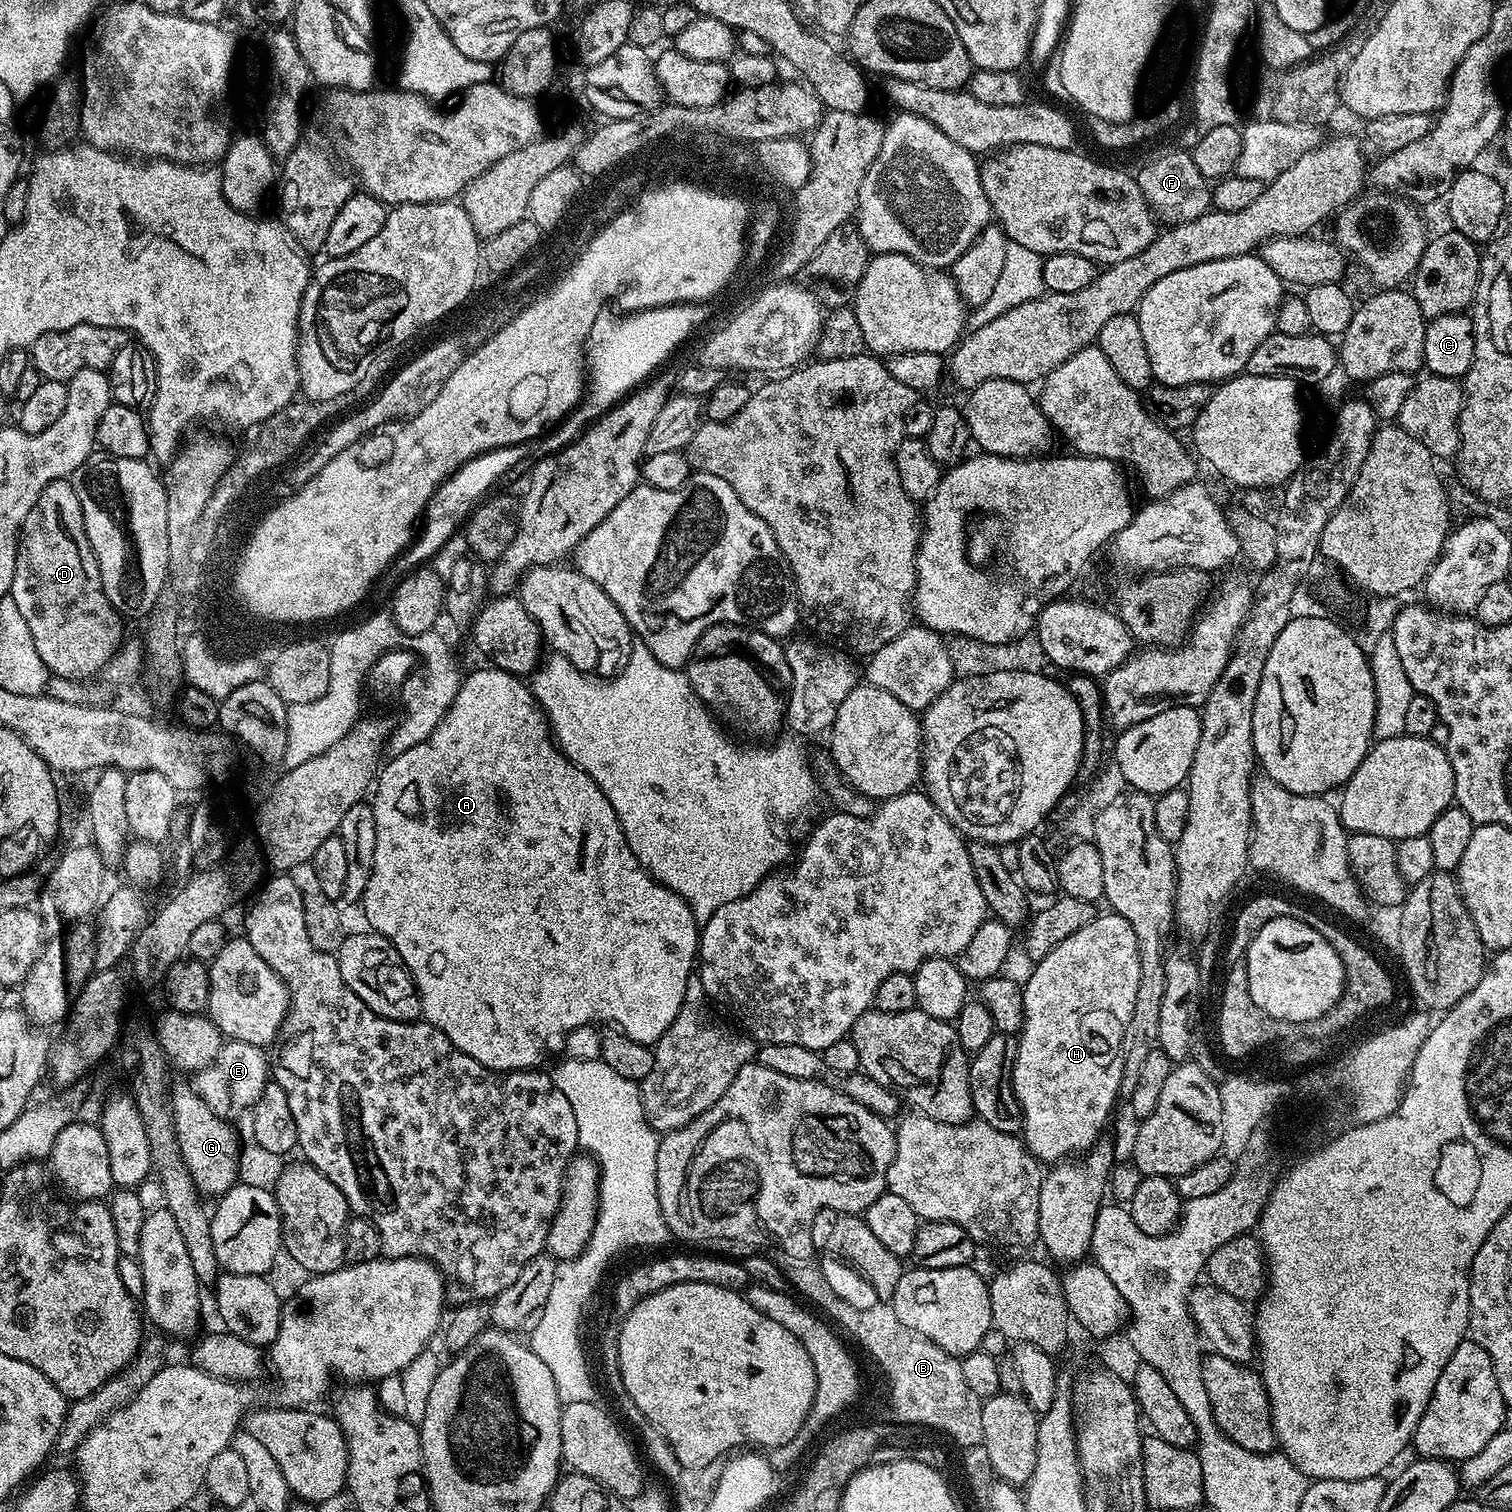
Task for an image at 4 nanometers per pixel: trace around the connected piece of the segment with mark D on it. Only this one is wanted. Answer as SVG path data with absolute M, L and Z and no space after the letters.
M71 479L50 482L50 486L46 486L46 490L42 490L42 494L38 494L38 502L34 502L30 514L26 514L24 525L20 527L16 545L16 569L14 570L14 582L12 583L10 595L14 606L18 606L22 618L26 618L26 626L30 626L30 635L34 638L34 646L38 649L38 655L42 657L42 662L53 677L91 681L100 671L103 673L107 669L112 657L121 648L122 641L126 636L124 634L125 621L120 613L116 611L116 607L110 602L110 598L106 598L106 594L102 590L102 578L98 574L98 562L94 558L92 547L86 538L82 506L78 506L78 494L74 494Z

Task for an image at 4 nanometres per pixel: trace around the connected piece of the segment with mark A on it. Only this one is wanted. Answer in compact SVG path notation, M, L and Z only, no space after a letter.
M495 666L487 667L480 668L477 672L470 673L469 676L467 673L461 679L460 689L454 698L454 702L448 707L447 714L440 719L436 729L428 735L427 740L418 742L418 746L414 746L402 754L392 756L389 759L389 764L387 761L379 770L378 779L374 784L374 795L370 800L374 810L374 826L376 827L374 870L370 874L370 882L366 882L366 890L364 891L362 901L364 916L368 919L367 927L371 931L378 933L378 935L387 938L394 946L394 950L398 950L398 954L402 958L402 962L408 967L408 972L412 976L414 983L416 983L416 990L420 994L420 1011L423 1019L438 1030L442 1030L442 1034L446 1034L446 1038L450 1038L450 1042L455 1048L462 1050L467 1056L477 1060L484 1068L489 1068L495 1072L522 1072L539 1069L543 1065L540 1063L551 1052L563 1053L564 1043L572 1030L578 1030L578 1026L586 1026L587 1024L615 1026L634 1042L649 1046L655 1045L656 1041L662 1038L662 1034L666 1034L670 1022L674 1022L674 1018L678 1018L678 1010L686 998L688 979L694 975L694 965L698 960L698 949L700 946L700 928L697 925L694 914L690 910L688 903L677 892L662 886L640 865L638 858L632 853L630 846L626 842L626 834L622 830L620 819L614 810L614 806L610 806L610 802L606 798L606 794L602 794L598 782L594 782L594 778L590 778L590 774L582 771L578 765L572 763L560 751L550 731L550 725L547 716L544 715L544 709L537 704L531 687L521 677L513 676L511 672L504 672Z

